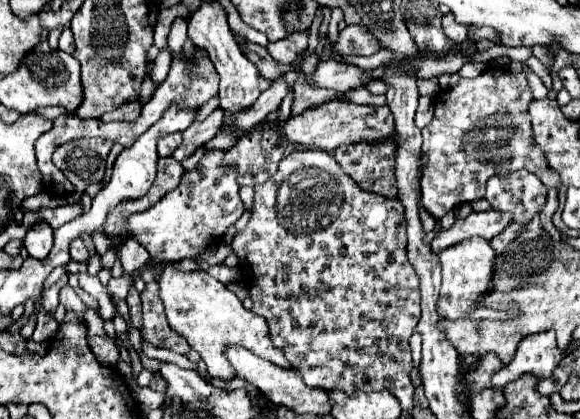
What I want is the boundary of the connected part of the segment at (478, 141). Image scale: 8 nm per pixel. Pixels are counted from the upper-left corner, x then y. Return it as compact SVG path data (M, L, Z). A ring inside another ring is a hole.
M490 68L478 78L462 78L452 90L442 90L436 96L434 118L422 130L428 164L422 168L420 182L420 202L436 220L464 202L484 198L486 182L494 174L530 170L546 186L560 186L558 174L550 170L546 156L534 142L528 114L532 98L526 74L512 74L506 68ZM482 148L502 148L502 162L484 158Z

